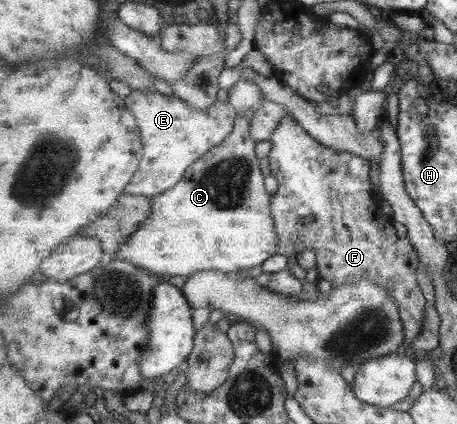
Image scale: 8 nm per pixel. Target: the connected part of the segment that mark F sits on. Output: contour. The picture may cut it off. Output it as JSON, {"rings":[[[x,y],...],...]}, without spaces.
{"rings":[[[284,117],[280,128],[274,132],[271,142],[273,149],[269,158],[272,174],[279,181],[279,190],[273,196],[272,211],[280,234],[280,254],[297,257],[306,247],[314,248],[315,266],[320,269],[320,277],[332,283],[333,288],[340,288],[348,283],[358,283],[364,279],[371,279],[380,286],[388,288],[388,292],[400,306],[404,327],[407,328],[407,342],[399,350],[400,354],[404,354],[404,351],[412,347],[412,342],[424,330],[428,299],[418,283],[420,254],[415,244],[409,237],[400,239],[396,227],[390,227],[388,231],[388,225],[374,225],[376,221],[382,221],[382,216],[378,215],[381,209],[378,209],[374,199],[374,187],[370,179],[372,173],[370,160],[348,151],[337,151],[328,147],[317,140],[294,117]]]}

